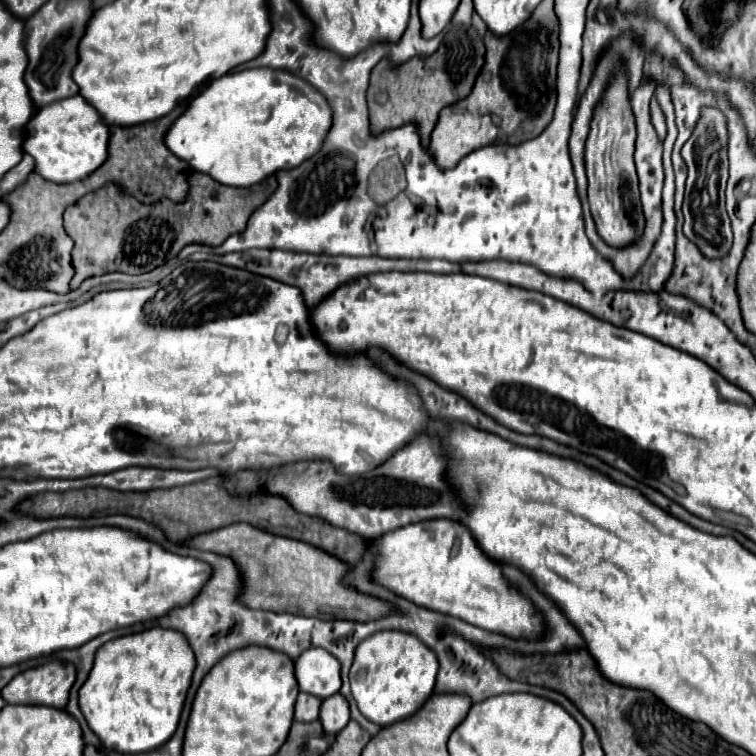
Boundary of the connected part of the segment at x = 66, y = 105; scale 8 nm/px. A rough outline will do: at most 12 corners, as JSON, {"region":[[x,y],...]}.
{"region":[[82,95],[42,107],[24,151],[52,183],[108,157],[108,125]]}

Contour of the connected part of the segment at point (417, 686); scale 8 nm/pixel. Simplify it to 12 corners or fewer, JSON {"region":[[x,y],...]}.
{"region":[[382,631],[356,647],[350,687],[382,727],[432,695],[434,651]]}

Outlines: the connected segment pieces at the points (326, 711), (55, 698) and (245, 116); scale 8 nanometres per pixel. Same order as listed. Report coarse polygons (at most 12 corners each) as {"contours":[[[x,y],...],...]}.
{"contours":[[[340,693],[322,701],[326,733],[338,733],[350,721],[348,701]],[[56,659],[18,673],[8,703],[64,709],[76,667]],[[302,77],[212,81],[166,133],[194,171],[252,187],[322,149]]]}

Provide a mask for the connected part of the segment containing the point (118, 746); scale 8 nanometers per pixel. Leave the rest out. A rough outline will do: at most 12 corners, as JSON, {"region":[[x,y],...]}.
{"region":[[152,627],[96,653],[80,709],[106,749],[174,735],[196,667]]}

